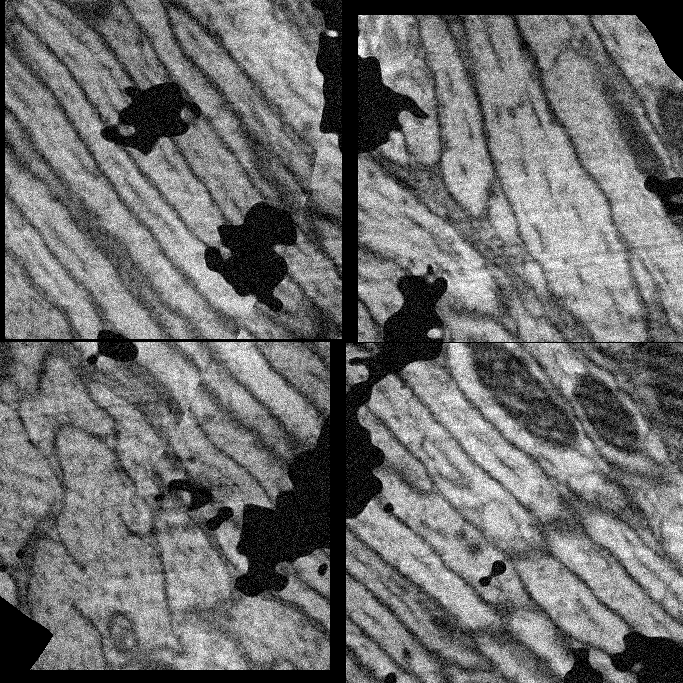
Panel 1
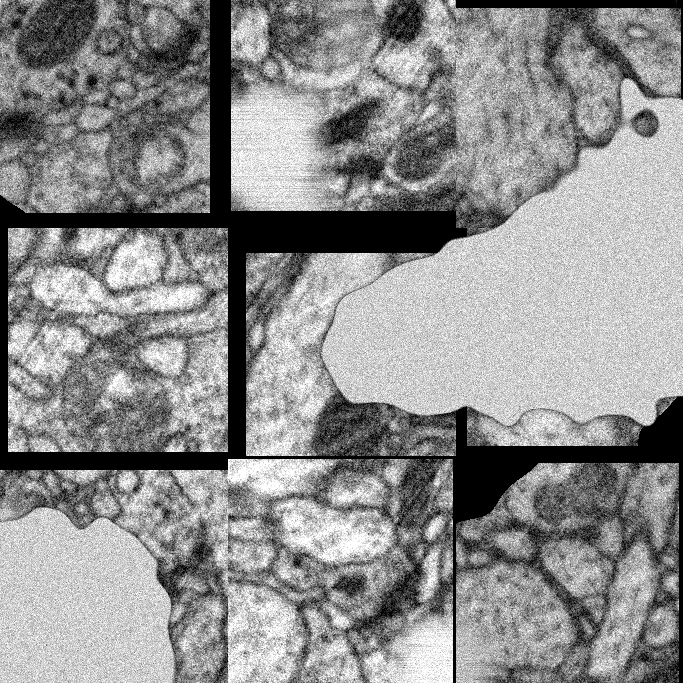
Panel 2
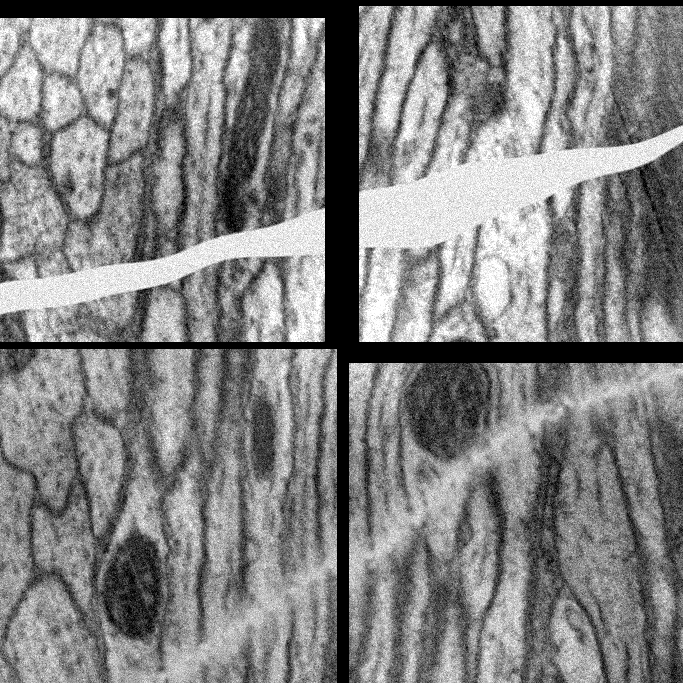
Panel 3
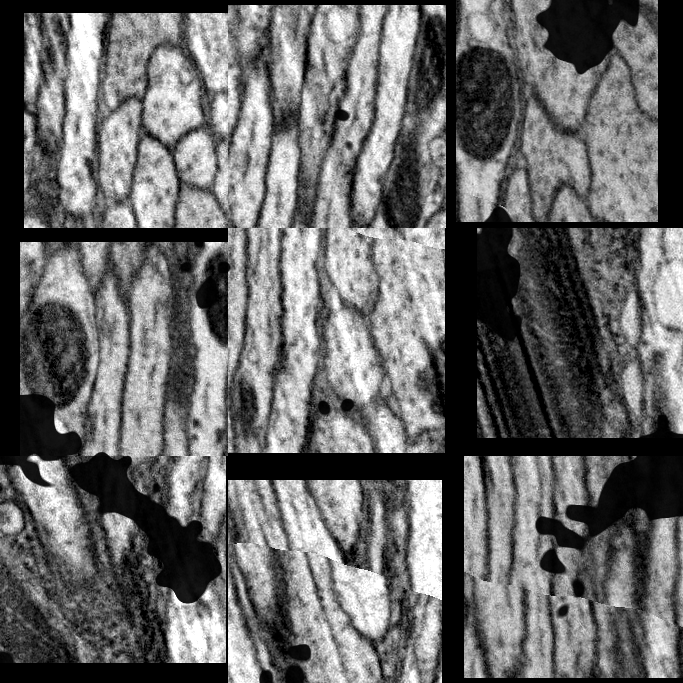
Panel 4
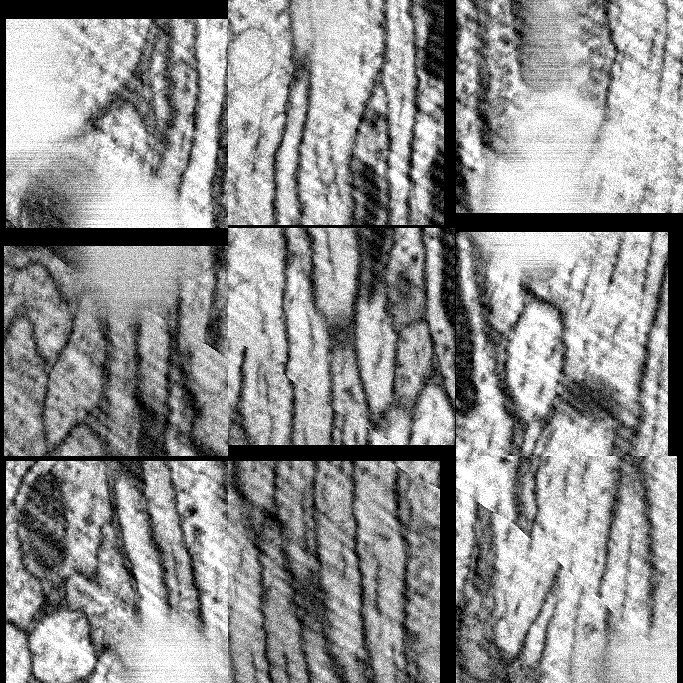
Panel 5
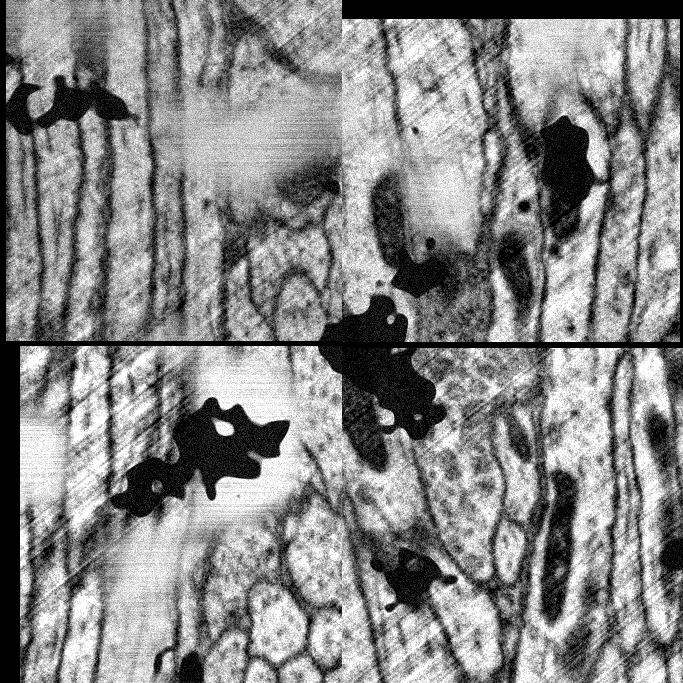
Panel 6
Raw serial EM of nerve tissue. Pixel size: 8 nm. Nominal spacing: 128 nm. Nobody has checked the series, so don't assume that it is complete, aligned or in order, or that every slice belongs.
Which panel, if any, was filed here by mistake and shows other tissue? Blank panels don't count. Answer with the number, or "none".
2

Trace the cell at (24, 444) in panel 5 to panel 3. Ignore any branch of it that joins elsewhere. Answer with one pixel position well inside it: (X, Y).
(26, 355)

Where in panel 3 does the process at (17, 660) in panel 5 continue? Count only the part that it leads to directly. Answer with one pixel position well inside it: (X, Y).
(27, 144)

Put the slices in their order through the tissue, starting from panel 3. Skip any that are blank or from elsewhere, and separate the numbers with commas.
3, 4, 1, 6, 5

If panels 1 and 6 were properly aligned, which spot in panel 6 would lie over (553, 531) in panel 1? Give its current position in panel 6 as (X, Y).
(626, 290)

